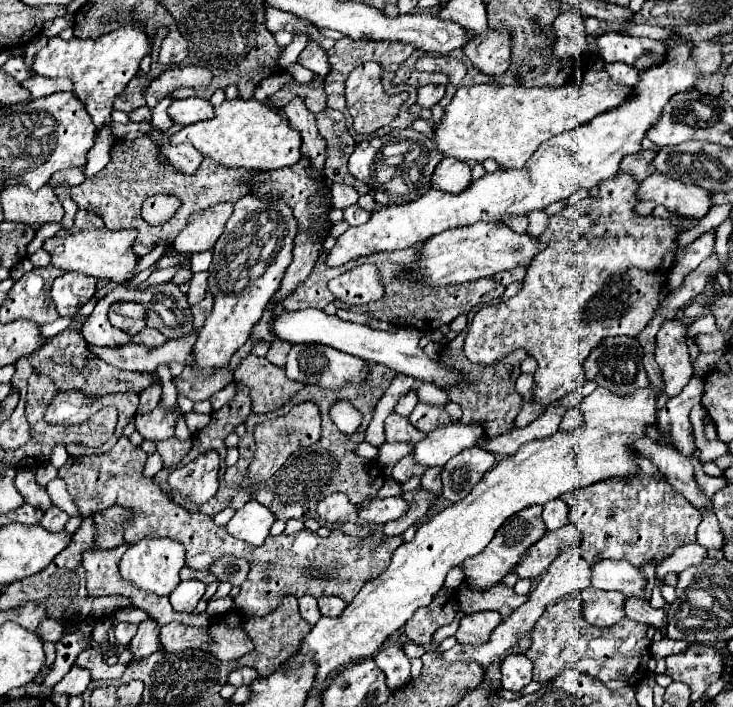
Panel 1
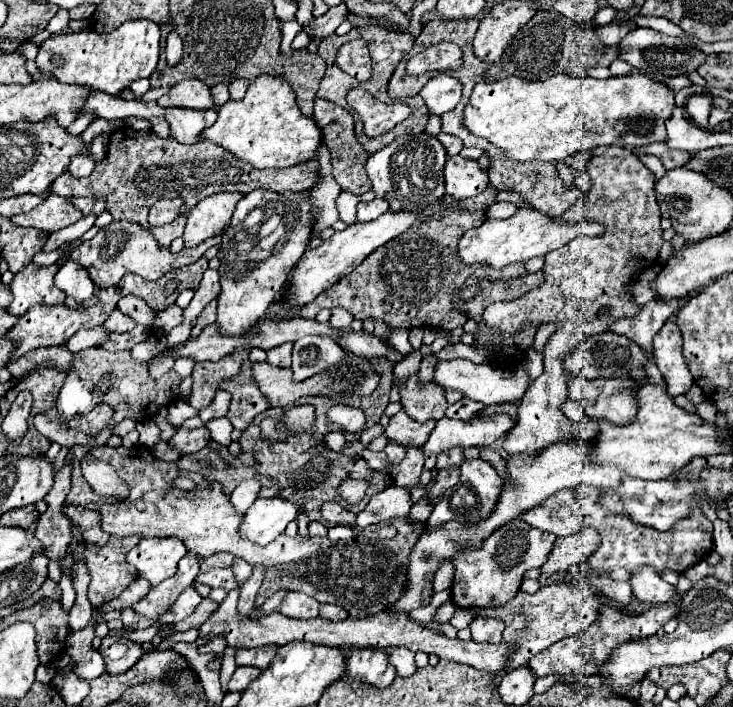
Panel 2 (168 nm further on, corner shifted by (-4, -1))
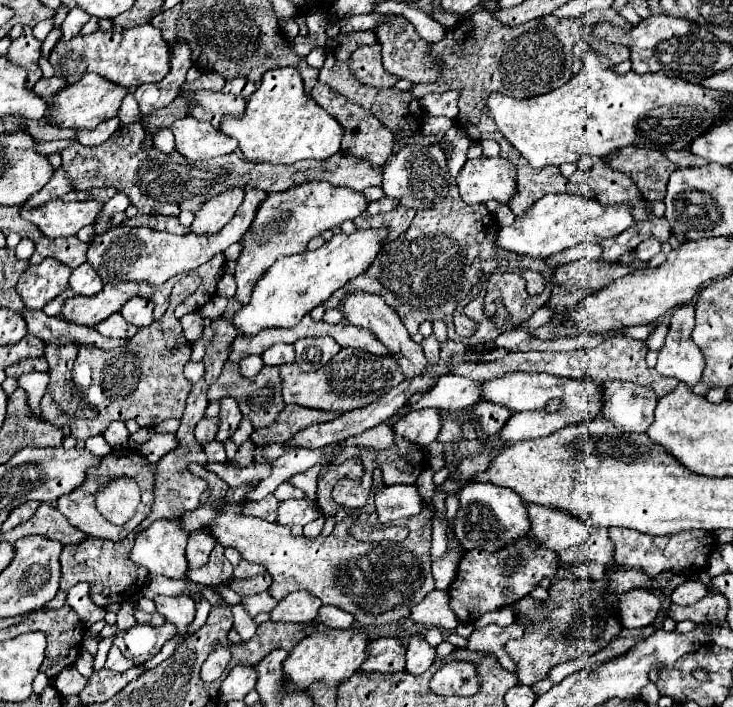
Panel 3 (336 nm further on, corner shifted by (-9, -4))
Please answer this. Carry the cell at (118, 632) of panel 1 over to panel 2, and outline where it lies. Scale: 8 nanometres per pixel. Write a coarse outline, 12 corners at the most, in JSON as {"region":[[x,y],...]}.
{"region":[[133,608],[121,612],[125,626],[149,628],[155,620],[137,614]]}

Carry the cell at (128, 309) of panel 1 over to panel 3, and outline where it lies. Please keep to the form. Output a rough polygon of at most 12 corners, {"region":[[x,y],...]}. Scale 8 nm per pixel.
{"region":[[132,297],[120,313],[136,327],[148,327],[152,303]]}

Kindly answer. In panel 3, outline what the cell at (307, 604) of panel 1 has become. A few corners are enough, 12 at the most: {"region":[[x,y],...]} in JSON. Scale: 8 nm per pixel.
{"region":[[306,591],[278,601],[270,619],[312,623],[322,601]]}

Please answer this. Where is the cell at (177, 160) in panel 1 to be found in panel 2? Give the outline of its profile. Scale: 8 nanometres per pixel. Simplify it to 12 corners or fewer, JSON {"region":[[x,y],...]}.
{"region":[[149,118],[153,130],[161,138],[169,138],[165,118]]}

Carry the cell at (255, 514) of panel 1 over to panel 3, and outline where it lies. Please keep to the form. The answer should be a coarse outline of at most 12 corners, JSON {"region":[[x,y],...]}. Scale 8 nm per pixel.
{"region":[[282,501],[278,525],[306,525],[320,515],[316,503]]}

